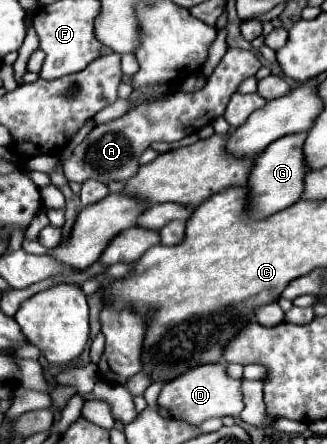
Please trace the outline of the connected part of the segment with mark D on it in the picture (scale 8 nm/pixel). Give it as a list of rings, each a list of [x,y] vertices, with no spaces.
[[[200,365],[176,377],[174,381],[166,383],[158,395],[158,405],[168,409],[172,417],[180,417],[190,425],[200,425],[210,417],[226,417],[226,415],[238,417],[240,411],[244,409],[240,381],[230,379],[226,375],[224,365]]]

